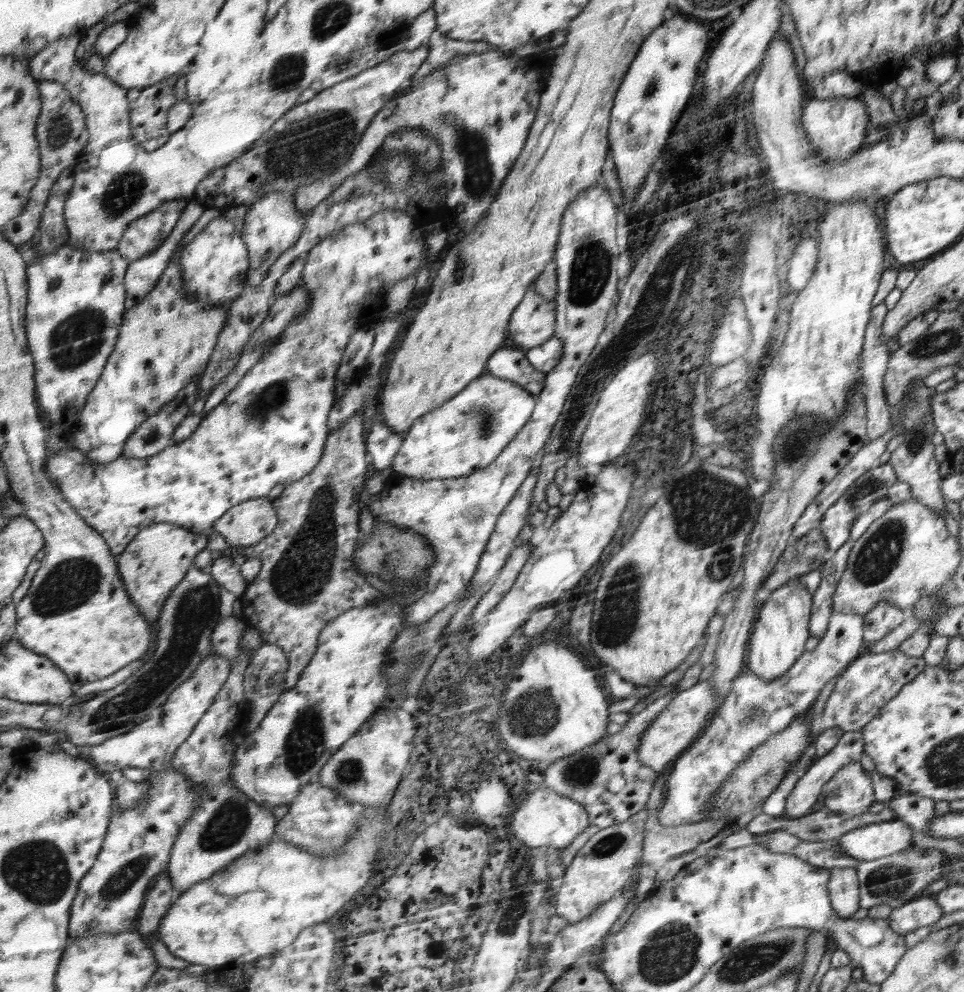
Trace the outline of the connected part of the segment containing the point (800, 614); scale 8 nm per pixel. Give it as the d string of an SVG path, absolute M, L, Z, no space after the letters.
M799 577L791 579L772 592L760 608L747 642L746 662L750 672L762 676L762 679L768 682L788 673L790 666L805 652L804 644L812 635L809 629L809 621L812 620L812 604L813 594L806 591Z

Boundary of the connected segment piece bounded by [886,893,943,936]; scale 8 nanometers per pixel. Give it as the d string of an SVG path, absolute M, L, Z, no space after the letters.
M923 893L895 908L886 919L894 932L904 936L924 926L934 926L942 916L942 907L929 894Z

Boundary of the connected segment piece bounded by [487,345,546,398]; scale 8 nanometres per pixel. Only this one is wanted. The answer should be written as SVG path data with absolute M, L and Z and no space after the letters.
M513 345L503 347L490 357L487 373L532 388L537 395L545 388L545 375L539 373L526 358L526 351Z

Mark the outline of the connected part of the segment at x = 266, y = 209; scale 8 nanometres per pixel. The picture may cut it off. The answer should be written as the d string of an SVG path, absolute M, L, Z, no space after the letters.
M270 192L251 206L246 213L245 224L240 230L248 251L247 286L258 286L265 280L274 262L285 250L296 244L304 228L305 215L297 209L295 196Z

